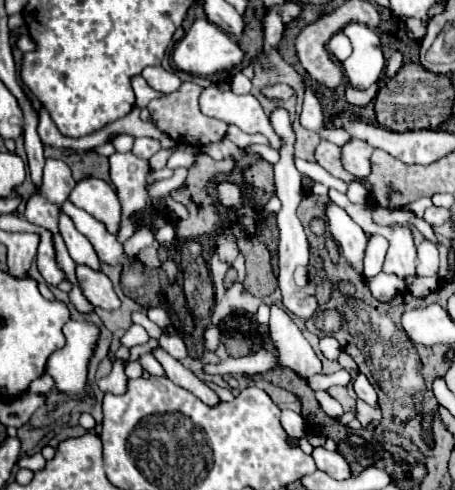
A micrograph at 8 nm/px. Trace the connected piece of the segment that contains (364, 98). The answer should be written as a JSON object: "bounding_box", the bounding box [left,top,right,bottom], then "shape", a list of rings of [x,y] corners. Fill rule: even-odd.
{"bounding_box":[345,85,377,107],"shape":[[[373,85],[371,89],[351,89],[351,87],[347,87],[345,89],[345,99],[351,103],[351,105],[357,105],[357,107],[363,107],[363,105],[367,105],[373,97],[375,97],[375,93],[377,93],[377,87]]]}

